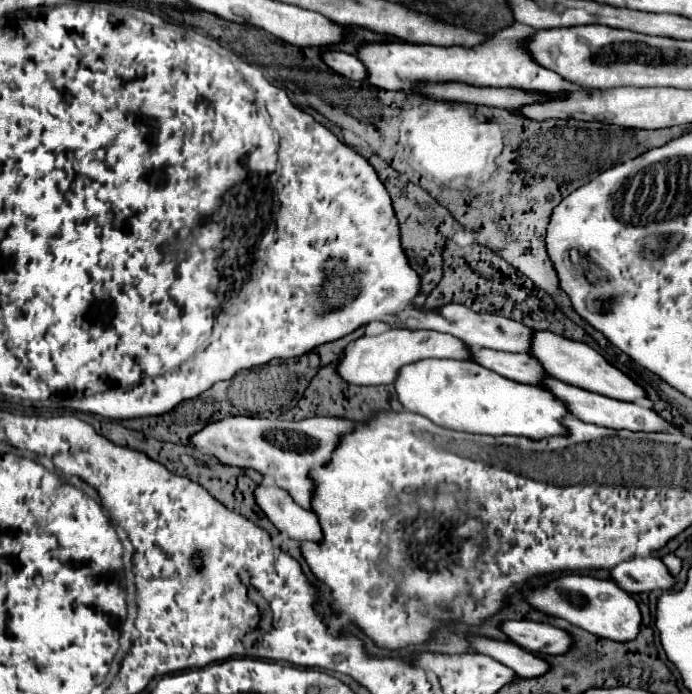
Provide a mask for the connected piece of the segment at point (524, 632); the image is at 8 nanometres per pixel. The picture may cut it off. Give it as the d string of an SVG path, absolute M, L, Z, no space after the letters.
M507 620L499 624L499 630L511 642L533 654L565 654L571 648L571 636L549 624Z

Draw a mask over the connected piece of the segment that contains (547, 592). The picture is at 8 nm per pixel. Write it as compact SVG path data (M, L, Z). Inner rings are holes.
M563 574L543 586L521 590L525 602L547 616L563 618L569 624L583 628L599 638L615 640L615 642L629 642L639 634L641 612L637 602L623 592L613 580L599 580L587 574Z

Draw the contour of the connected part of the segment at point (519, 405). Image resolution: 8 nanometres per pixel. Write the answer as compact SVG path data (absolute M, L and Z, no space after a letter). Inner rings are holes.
M421 360L409 364L399 372L395 390L399 402L409 412L421 414L449 430L487 436L523 436L529 440L567 436L563 420L571 412L555 394L545 388L513 382L475 362Z

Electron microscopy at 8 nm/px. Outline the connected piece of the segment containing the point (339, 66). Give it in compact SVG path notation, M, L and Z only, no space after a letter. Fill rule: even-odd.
M321 50L321 58L331 70L335 70L337 74L349 80L365 80L365 68L357 60L357 56L339 50Z

